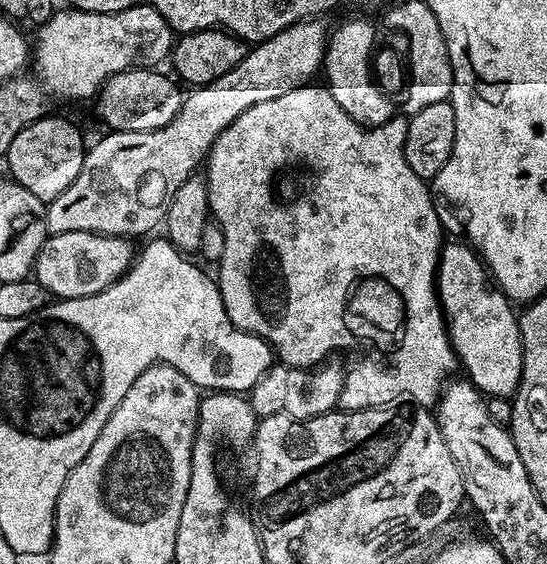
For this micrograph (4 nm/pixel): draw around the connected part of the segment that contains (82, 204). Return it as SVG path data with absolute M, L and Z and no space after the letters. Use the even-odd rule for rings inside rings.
M307 20L305 22L297 22L296 24L292 24L288 28L284 28L280 32L276 32L276 36L272 36L268 40L264 40L263 42L259 42L257 44L251 45L249 49L247 49L246 55L244 56L244 60L240 60L240 64L236 64L236 68L232 68L232 72L224 72L224 76L220 76L216 80L210 82L208 85L195 87L191 89L184 97L182 106L180 108L180 112L173 117L173 120L165 125L164 128L154 129L154 130L116 130L109 131L106 133L107 135L102 137L95 146L91 145L89 149L87 149L86 155L84 156L84 164L80 168L80 176L76 176L76 180L72 180L72 184L68 184L68 188L64 188L64 192L60 192L60 196L56 196L50 203L48 203L46 207L46 229L50 234L63 234L64 232L96 232L97 234L107 234L108 236L120 236L121 238L133 239L135 237L134 234L146 234L149 235L151 232L149 230L154 230L163 225L166 221L166 209L172 204L172 196L176 196L176 192L180 189L180 184L184 184L184 180L188 180L191 178L193 174L205 163L206 155L209 154L211 147L214 146L214 142L218 139L220 132L224 132L224 128L228 128L232 125L232 123L236 120L236 116L240 116L240 112L248 112L248 108L252 108L252 104L264 104L264 100L276 100L276 96L284 96L284 92L292 92L296 88L300 88L301 86L313 83L315 81L314 73L321 71L323 69L324 63L326 61L326 43L328 41L328 30L327 27L321 26L321 21L318 20Z

